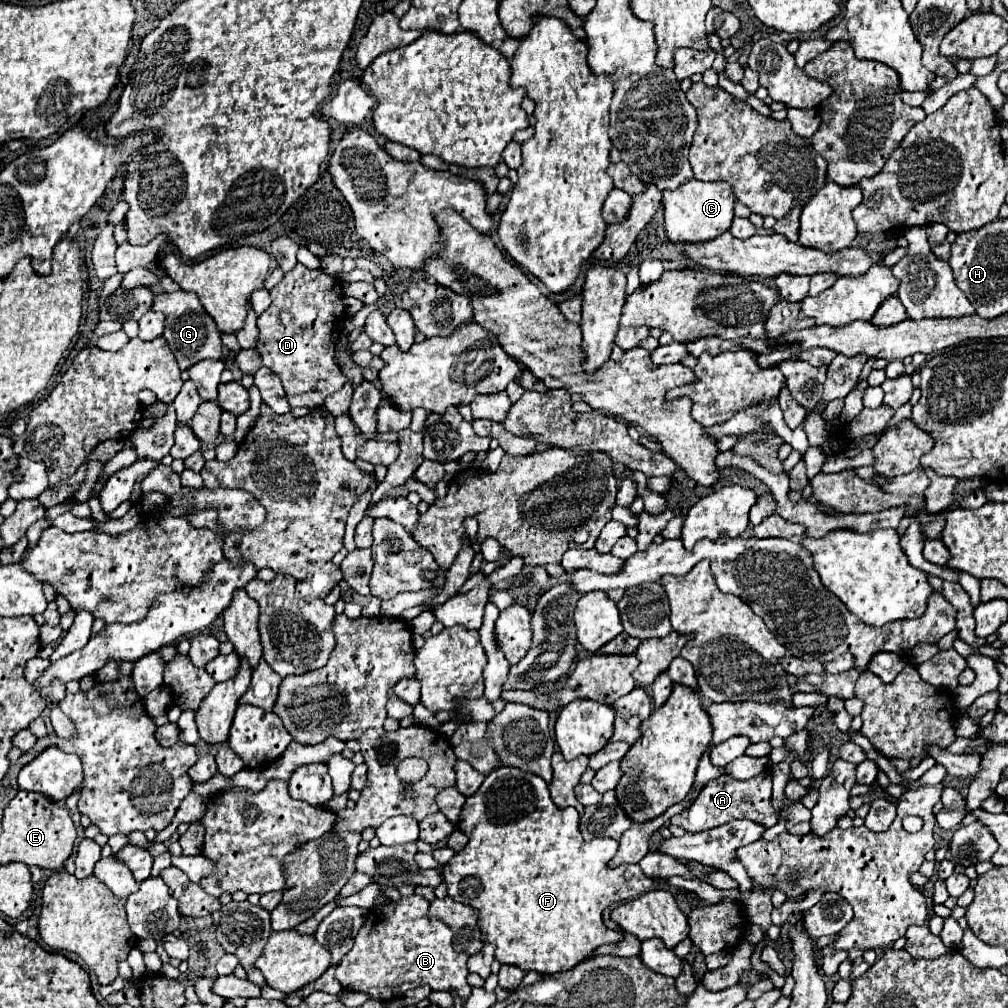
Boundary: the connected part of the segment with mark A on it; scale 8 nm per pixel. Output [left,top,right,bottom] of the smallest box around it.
[670,769,778,833]

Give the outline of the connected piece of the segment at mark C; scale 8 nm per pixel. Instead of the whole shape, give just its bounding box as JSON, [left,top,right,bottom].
[662,179,736,243]

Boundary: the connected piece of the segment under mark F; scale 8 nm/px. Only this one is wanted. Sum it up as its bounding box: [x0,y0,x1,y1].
[442,767,654,979]

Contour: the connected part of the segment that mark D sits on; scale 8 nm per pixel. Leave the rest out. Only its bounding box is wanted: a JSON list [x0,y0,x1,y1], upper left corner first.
[256,263,346,407]

